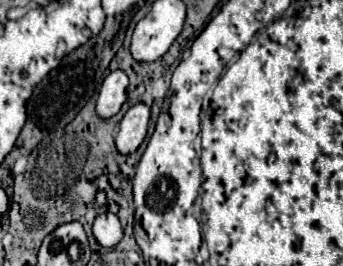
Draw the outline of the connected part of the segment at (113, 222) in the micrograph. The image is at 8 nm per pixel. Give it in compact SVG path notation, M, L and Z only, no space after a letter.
M102 213L96 217L92 233L102 247L114 247L122 239L122 225L114 213Z

